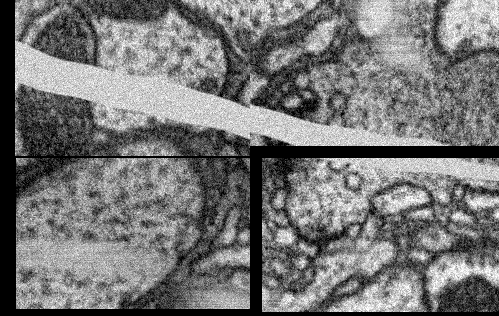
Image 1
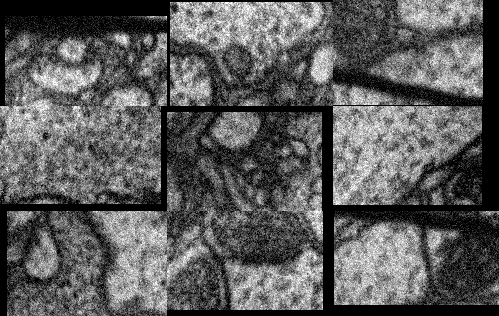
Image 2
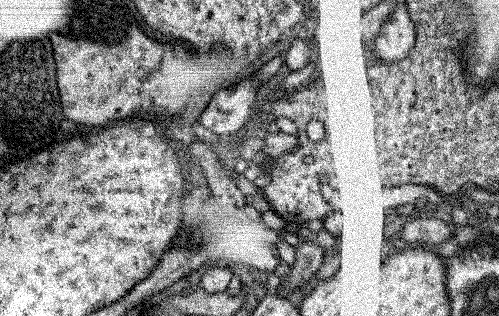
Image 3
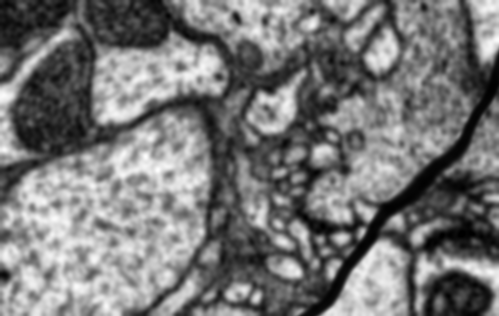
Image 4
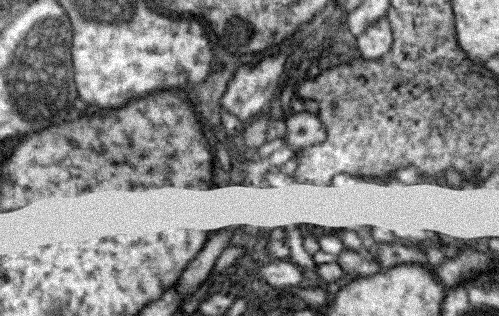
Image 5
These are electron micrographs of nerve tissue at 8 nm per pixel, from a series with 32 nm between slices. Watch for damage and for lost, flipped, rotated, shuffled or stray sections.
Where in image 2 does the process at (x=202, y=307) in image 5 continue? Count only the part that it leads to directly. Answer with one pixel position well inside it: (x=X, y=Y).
(x=71, y=50)

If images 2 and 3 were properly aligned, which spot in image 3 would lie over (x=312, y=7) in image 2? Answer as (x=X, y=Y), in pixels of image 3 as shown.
(x=290, y=4)

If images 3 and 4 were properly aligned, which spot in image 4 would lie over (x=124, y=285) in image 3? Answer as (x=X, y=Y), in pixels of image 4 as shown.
(x=153, y=294)

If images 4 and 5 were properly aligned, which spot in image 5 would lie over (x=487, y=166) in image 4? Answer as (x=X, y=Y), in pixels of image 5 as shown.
(x=498, y=153)

